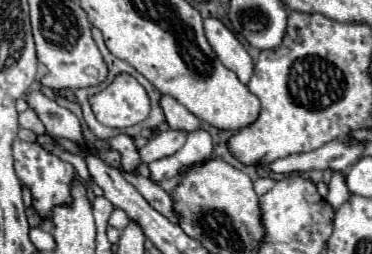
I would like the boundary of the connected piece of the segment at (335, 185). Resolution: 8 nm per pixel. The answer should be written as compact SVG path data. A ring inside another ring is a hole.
M333 172L331 182L329 182L329 194L327 194L327 202L337 210L347 198L349 198L349 188L345 184L345 172Z

